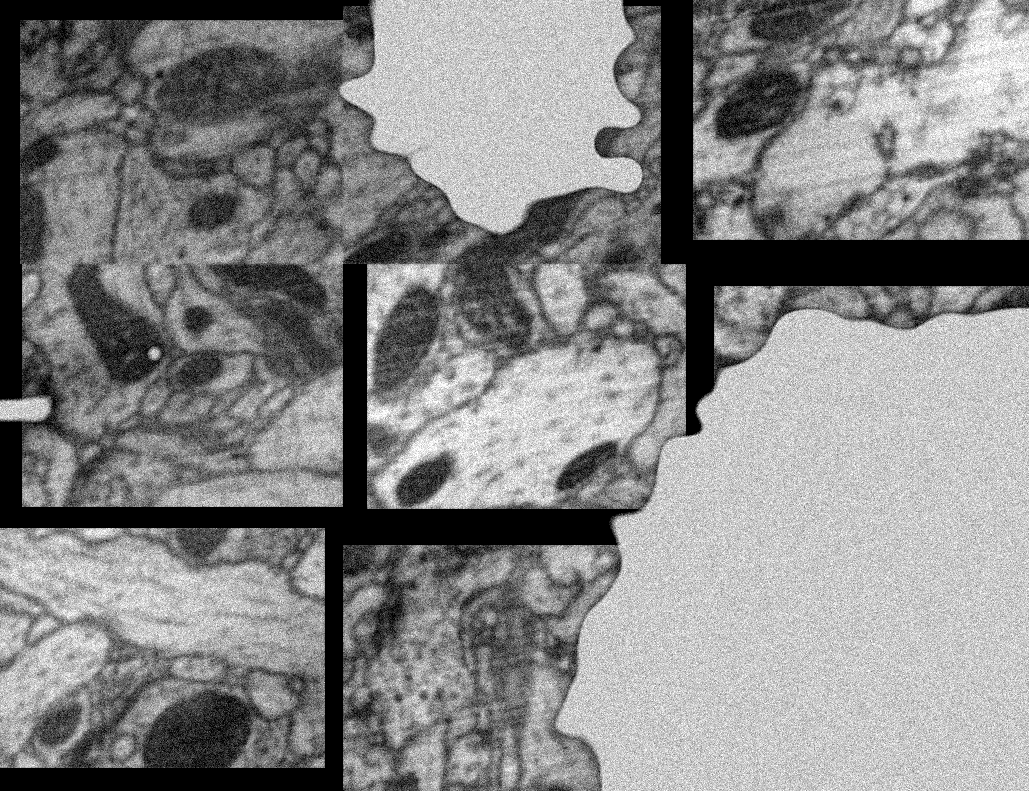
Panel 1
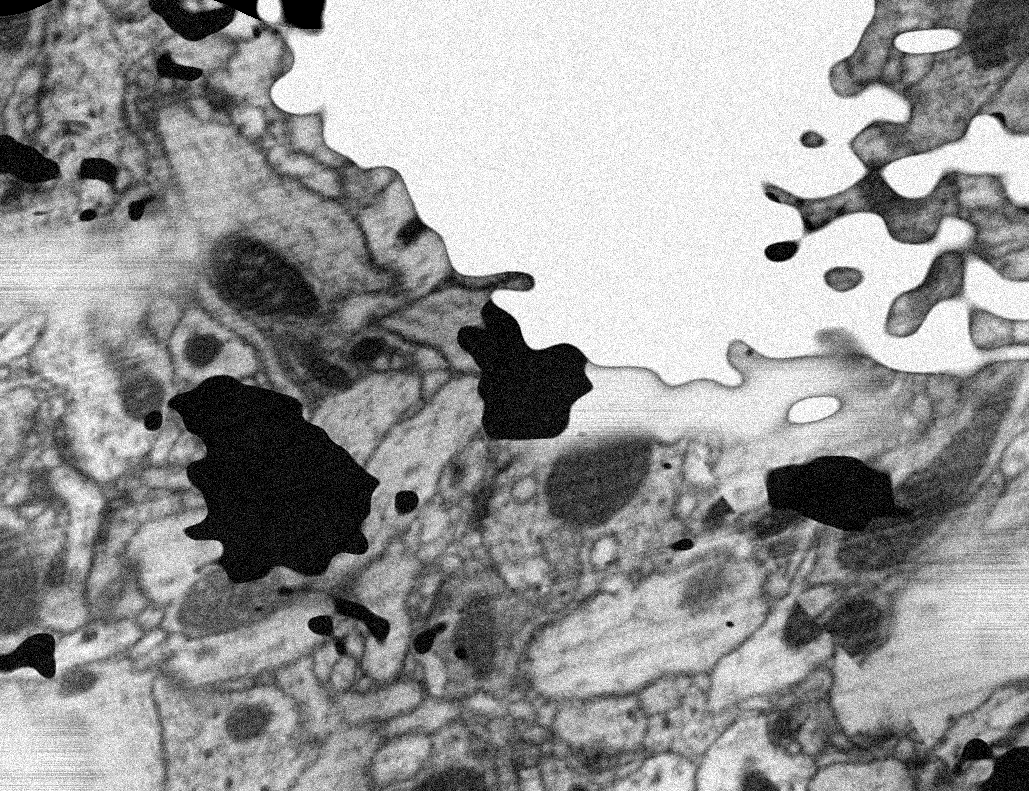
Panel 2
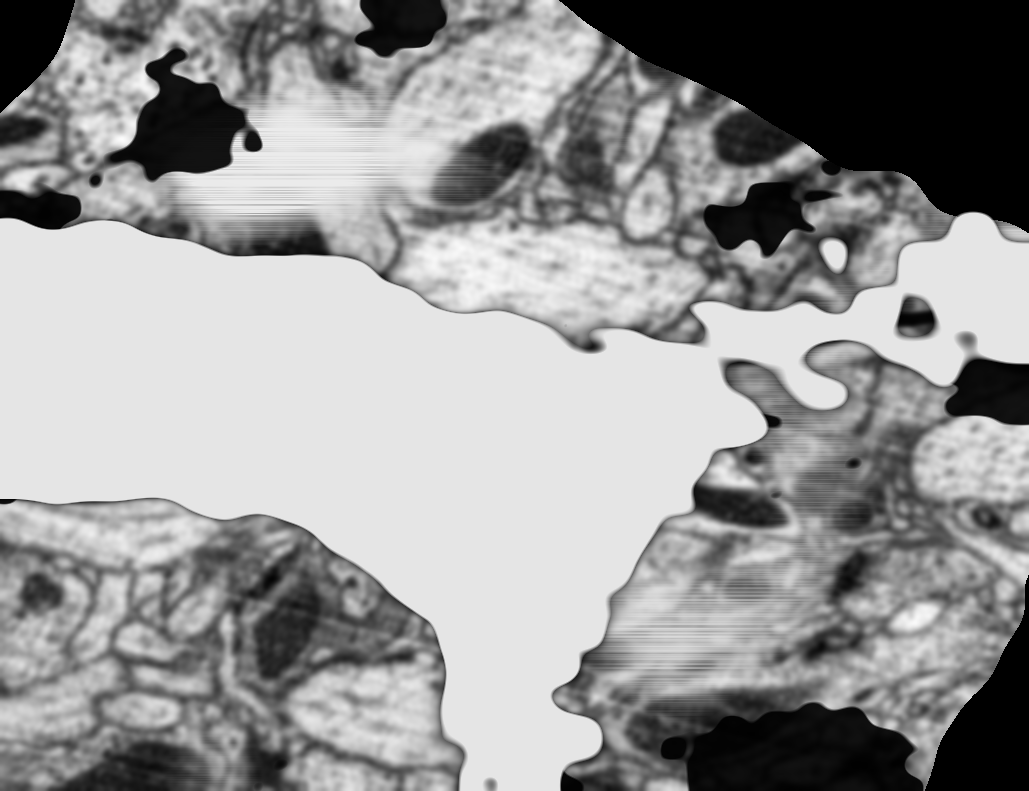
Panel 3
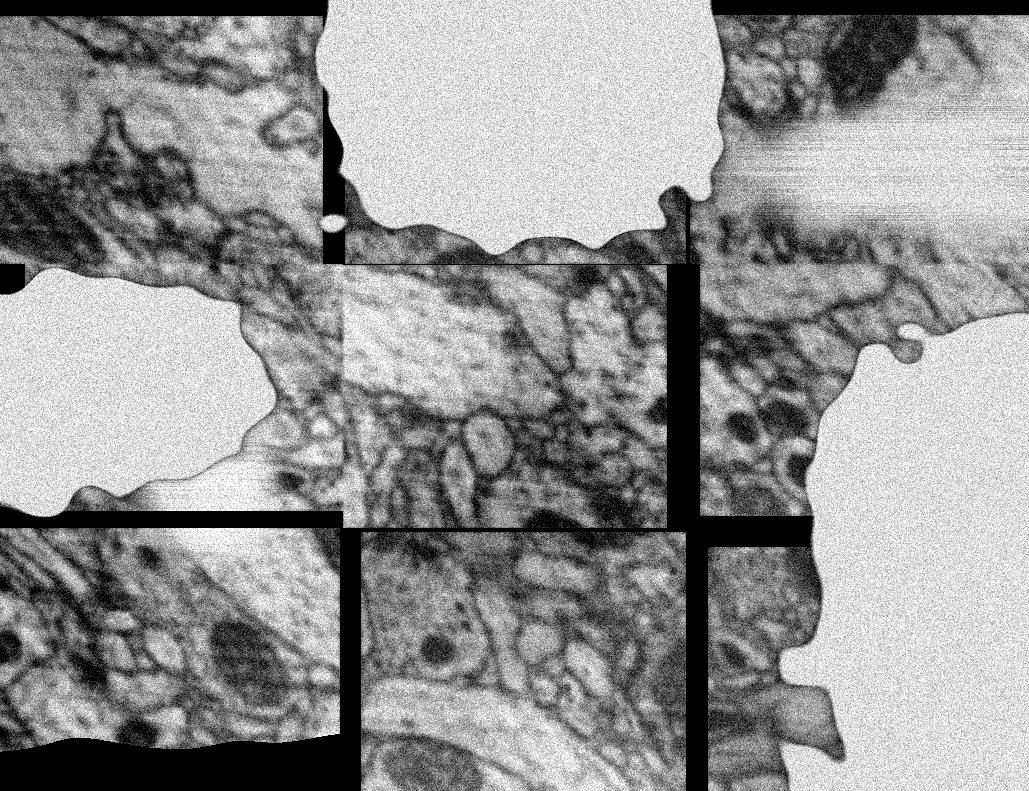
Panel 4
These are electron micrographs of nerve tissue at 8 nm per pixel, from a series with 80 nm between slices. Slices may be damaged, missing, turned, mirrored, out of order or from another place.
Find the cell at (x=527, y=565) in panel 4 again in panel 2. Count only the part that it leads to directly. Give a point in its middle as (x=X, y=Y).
(x=397, y=761)

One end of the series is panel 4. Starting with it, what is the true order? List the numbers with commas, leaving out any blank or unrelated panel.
4, 3, 2, 1

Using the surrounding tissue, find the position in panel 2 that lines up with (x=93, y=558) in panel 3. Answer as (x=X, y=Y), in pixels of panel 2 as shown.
(x=270, y=665)

